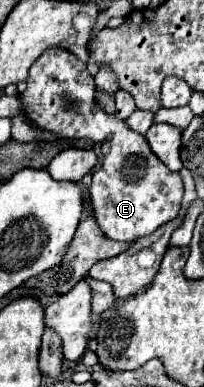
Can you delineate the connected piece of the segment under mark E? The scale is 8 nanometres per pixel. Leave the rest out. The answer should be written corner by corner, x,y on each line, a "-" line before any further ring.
49,47
31,67
29,77
27,77
27,89
19,93
19,101
23,107
23,115
43,131
49,131
53,135
59,135
63,139
73,139
73,137
85,137
101,145
103,153
103,165
93,173
93,183
91,183
91,203
95,211
95,219
101,225
103,233
109,239
115,241
133,241
137,237
147,237
151,235
159,225
171,221
181,205
183,197
183,181
179,173
173,173
167,169
161,159
151,151
149,143
145,143
145,135
133,131
127,127
123,119
117,119
115,115
105,113
97,101
95,101
95,83
93,77
89,75
87,67
73,55
67,53
63,47

